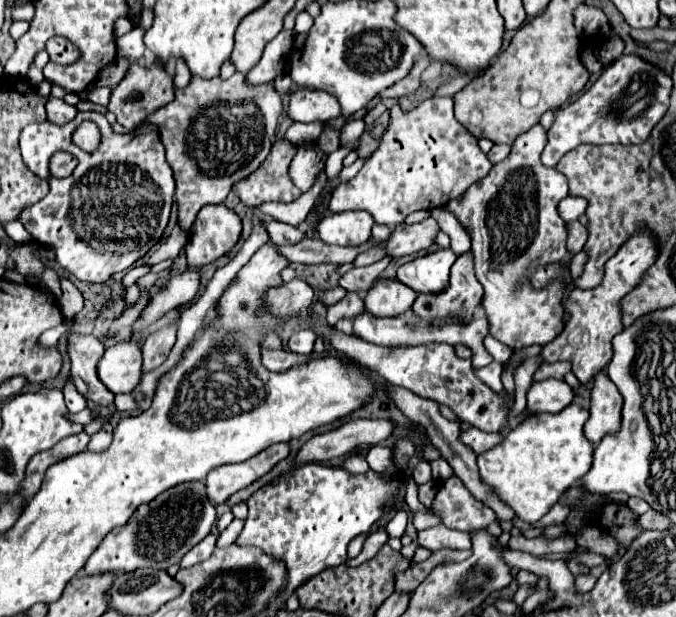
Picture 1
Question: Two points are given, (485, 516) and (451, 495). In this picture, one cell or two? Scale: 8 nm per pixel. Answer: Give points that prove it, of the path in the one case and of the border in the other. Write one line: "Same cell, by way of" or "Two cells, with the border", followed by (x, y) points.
Same cell, by way of (468, 509)

